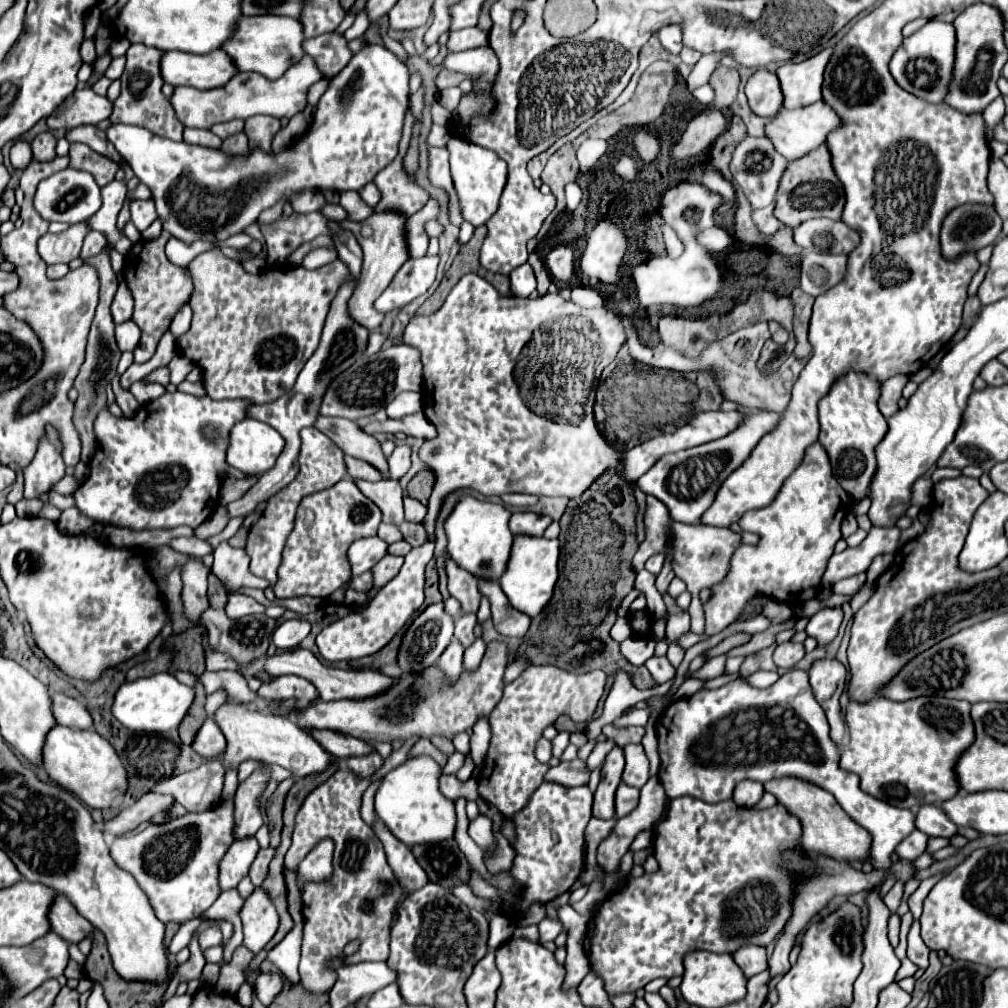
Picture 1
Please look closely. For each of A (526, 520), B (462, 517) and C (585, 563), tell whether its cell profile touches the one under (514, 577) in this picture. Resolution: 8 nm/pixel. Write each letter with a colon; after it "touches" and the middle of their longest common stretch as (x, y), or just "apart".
A: touches (529, 536)
B: touches (509, 559)
C: touches (556, 582)

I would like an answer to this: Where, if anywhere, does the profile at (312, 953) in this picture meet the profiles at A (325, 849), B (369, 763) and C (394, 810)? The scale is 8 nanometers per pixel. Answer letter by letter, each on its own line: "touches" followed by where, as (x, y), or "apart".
A: touches (332, 862)
B: touches (358, 776)
C: touches (395, 767)

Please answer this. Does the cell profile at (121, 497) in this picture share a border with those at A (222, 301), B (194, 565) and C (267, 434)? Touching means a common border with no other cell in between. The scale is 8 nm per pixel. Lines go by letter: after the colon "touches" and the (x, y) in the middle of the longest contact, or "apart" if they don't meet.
A: touches (230, 398)
B: apart
C: touches (228, 446)

